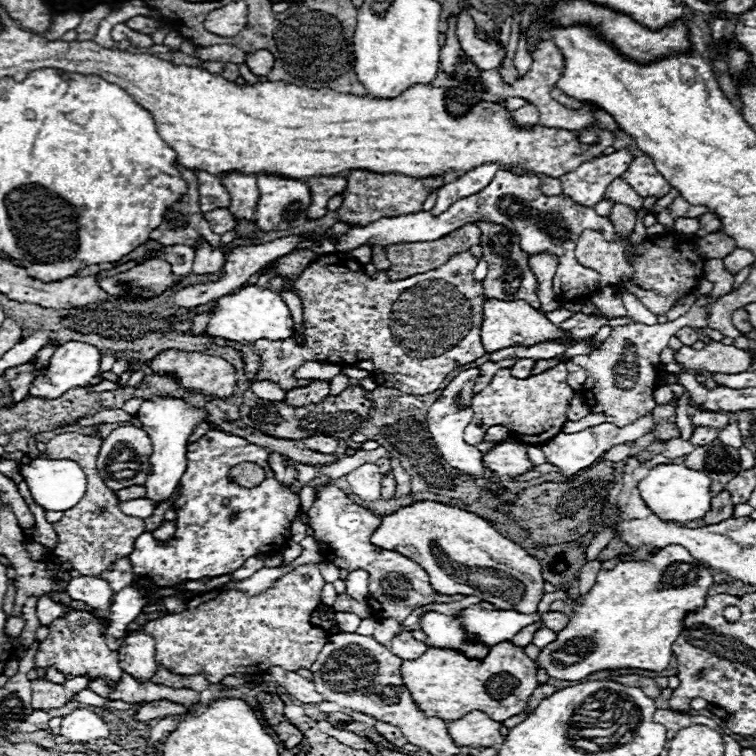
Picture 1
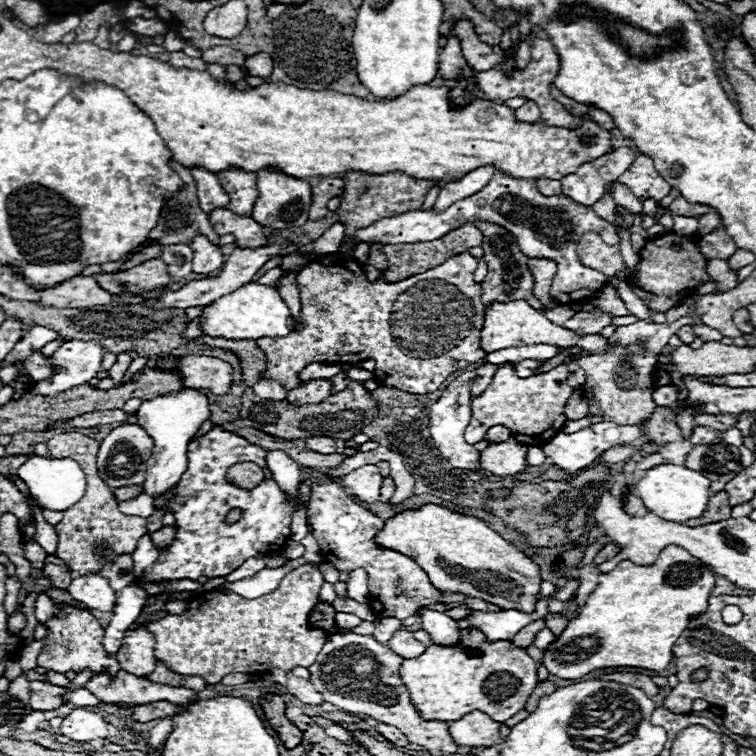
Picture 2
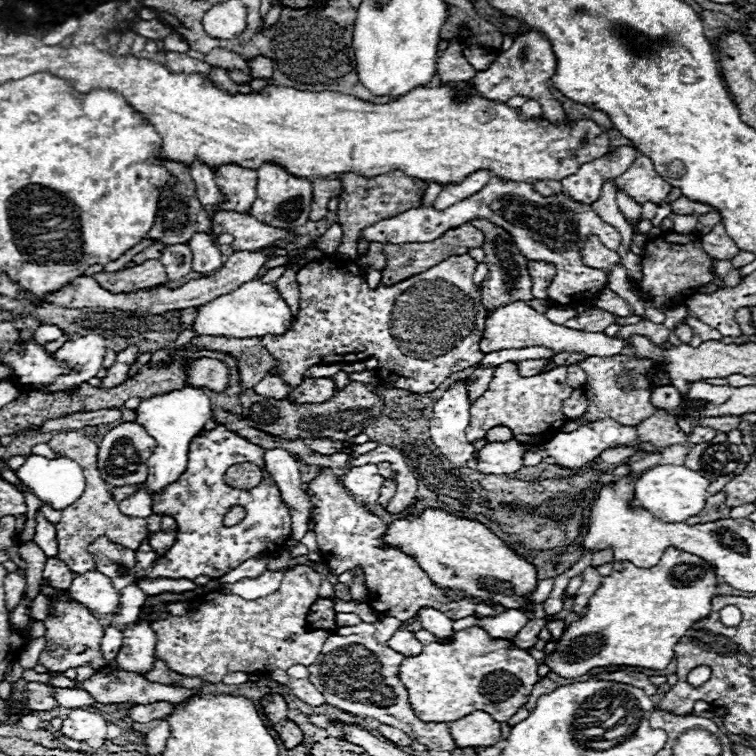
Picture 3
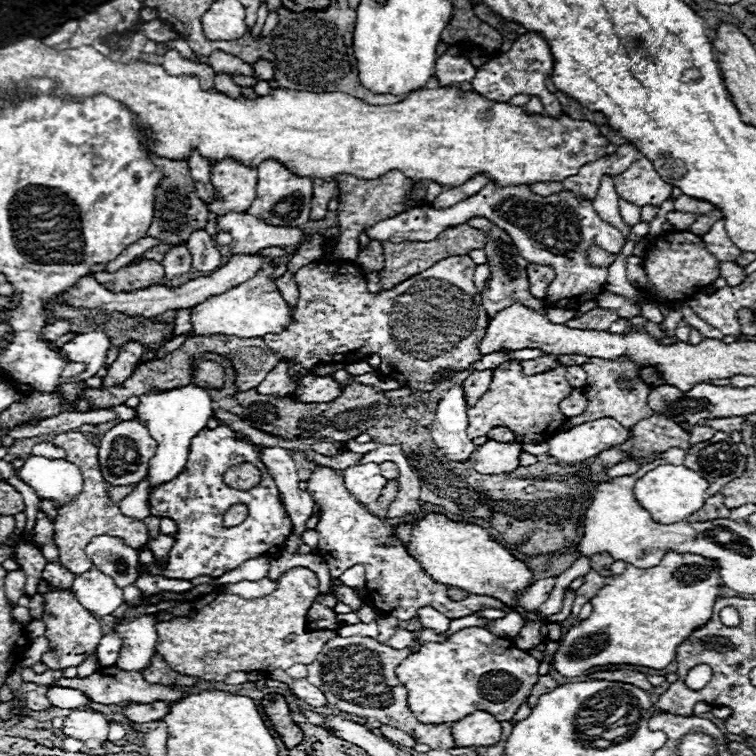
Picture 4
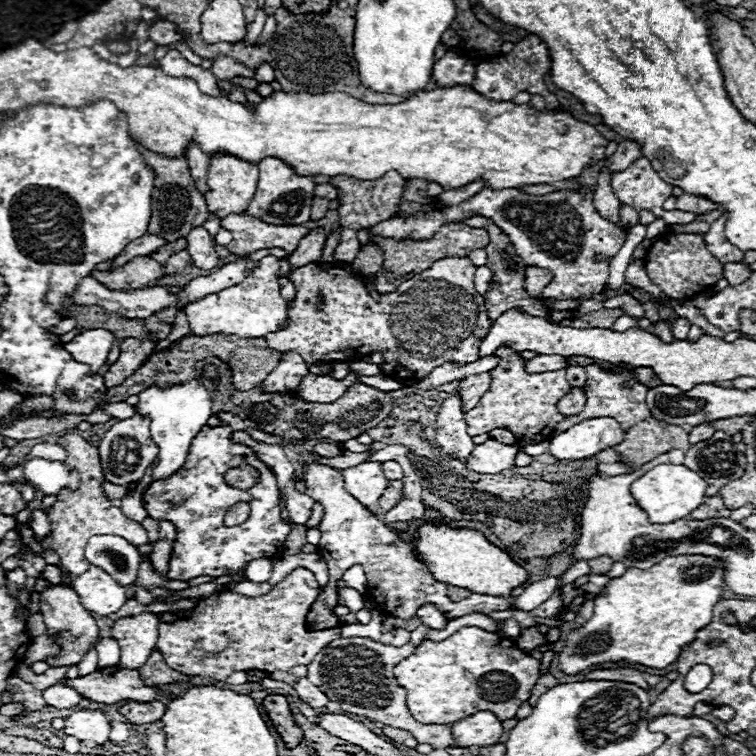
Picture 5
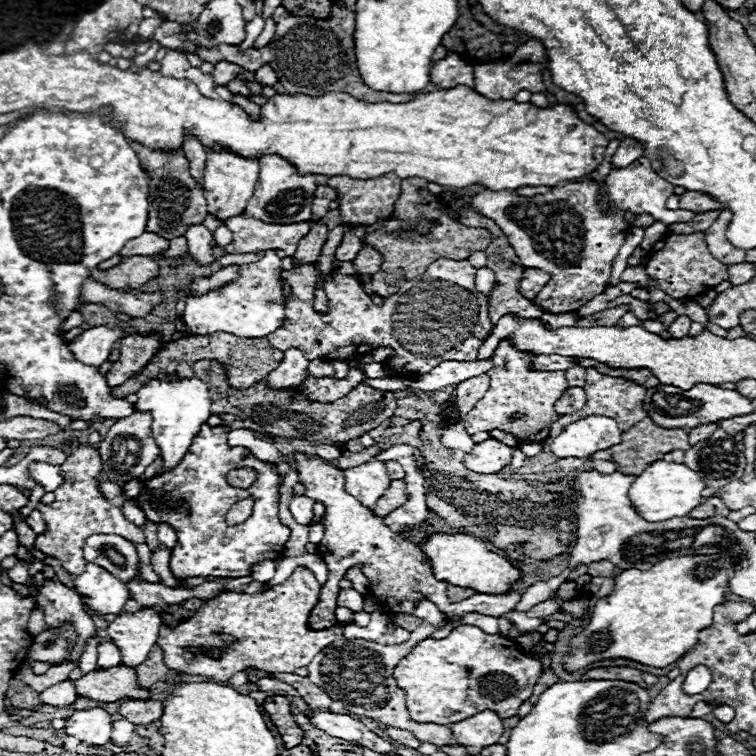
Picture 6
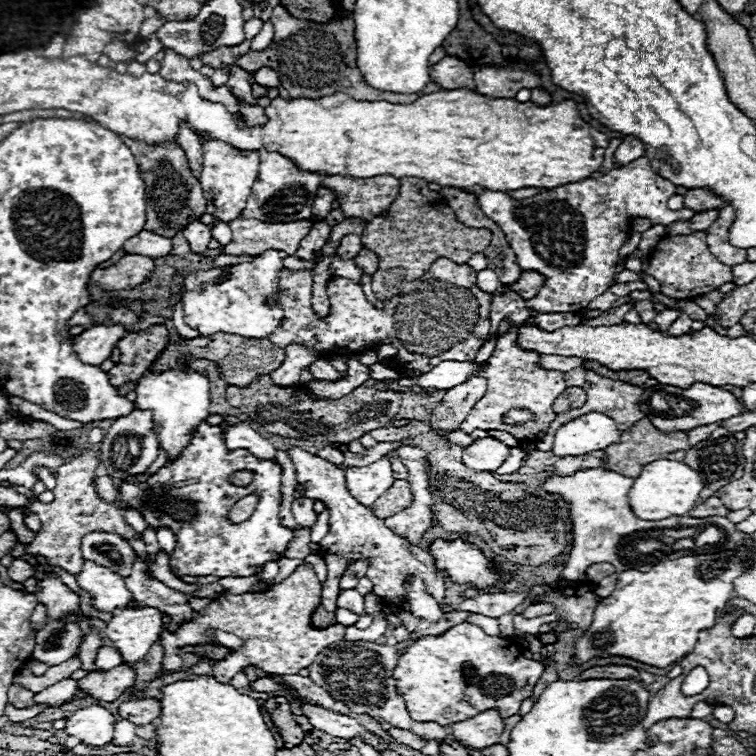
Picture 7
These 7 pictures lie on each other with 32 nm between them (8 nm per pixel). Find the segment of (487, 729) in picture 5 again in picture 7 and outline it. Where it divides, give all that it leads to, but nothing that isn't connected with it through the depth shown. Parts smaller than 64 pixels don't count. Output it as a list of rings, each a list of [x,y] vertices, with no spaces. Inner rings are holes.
[[[486,710],[468,720],[452,724],[452,736],[460,744],[480,750],[498,744],[502,732],[504,732],[504,720],[496,710]]]

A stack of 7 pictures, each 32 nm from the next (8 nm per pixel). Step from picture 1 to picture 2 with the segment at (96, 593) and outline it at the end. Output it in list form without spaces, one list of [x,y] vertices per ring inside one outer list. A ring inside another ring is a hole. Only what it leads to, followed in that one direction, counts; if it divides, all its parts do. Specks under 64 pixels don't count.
[[[100,574],[76,576],[66,590],[74,600],[84,602],[88,608],[100,612],[110,612],[116,602],[116,592],[110,588],[110,582]]]

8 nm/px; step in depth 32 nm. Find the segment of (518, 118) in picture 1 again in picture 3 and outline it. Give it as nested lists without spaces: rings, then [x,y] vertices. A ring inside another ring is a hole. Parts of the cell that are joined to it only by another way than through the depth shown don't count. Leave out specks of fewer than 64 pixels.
[[[528,100],[522,108],[520,108],[520,116],[522,118],[538,118],[542,114],[542,108],[538,106],[536,100]]]

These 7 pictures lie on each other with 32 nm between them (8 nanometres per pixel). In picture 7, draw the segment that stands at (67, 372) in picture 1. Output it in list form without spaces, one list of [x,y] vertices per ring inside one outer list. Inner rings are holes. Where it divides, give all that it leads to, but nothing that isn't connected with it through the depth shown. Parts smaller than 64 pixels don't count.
[[[118,324],[114,326],[92,326],[76,336],[76,354],[84,364],[100,366],[104,360],[110,358],[116,342],[126,334],[126,330]]]

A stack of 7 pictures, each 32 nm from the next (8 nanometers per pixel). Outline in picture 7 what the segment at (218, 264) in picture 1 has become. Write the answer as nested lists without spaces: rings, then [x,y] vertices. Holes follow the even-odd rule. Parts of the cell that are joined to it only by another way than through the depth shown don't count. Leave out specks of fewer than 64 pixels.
[[[192,222],[192,224],[188,224],[186,226],[186,230],[184,230],[184,238],[188,240],[188,244],[190,244],[190,250],[194,252],[194,254],[206,254],[206,250],[208,250],[208,244],[210,244],[210,240],[212,240],[212,232],[210,232],[210,228],[206,226],[206,224],[202,224],[202,222]]]

